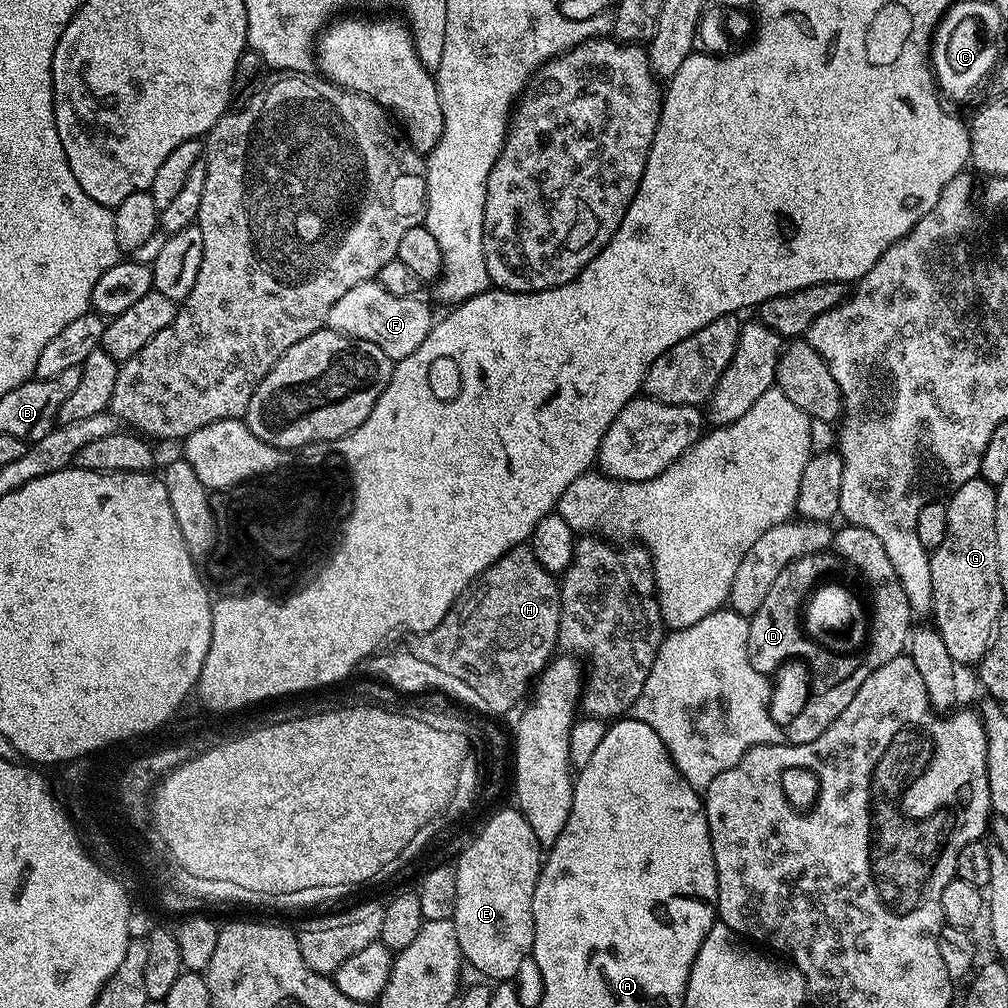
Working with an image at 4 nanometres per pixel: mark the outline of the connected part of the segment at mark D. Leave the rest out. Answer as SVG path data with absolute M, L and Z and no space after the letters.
M835 551L815 552L806 554L802 558L794 558L782 574L770 586L766 593L766 598L762 601L762 606L749 619L749 660L754 666L754 670L765 674L772 674L776 669L789 660L803 661L811 666L817 672L824 672L828 668L829 657L825 649L821 648L816 641L809 638L808 633L804 631L802 623L802 609L809 596L816 591L821 582L829 578L836 578L841 572L843 579L852 582L857 579L858 573L851 564L840 559Z

